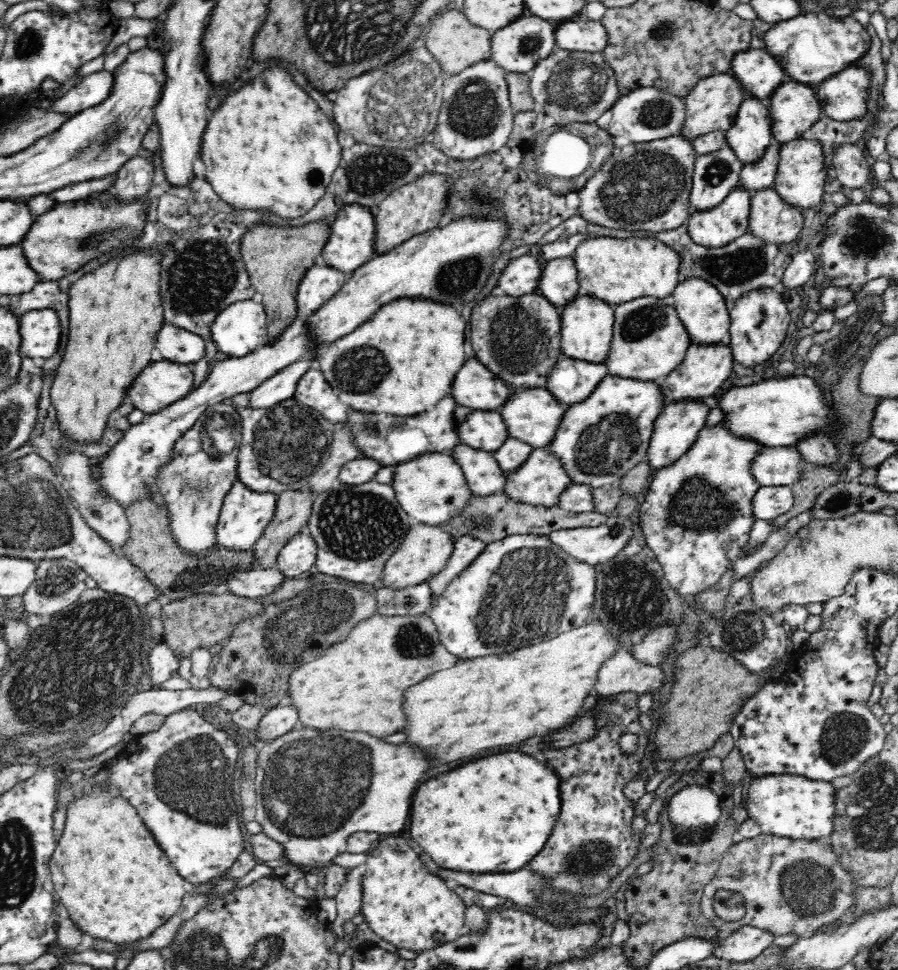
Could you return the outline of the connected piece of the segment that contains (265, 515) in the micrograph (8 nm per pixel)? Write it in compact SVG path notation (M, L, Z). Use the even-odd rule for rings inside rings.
M237 478L223 498L215 526L216 541L230 549L249 549L260 540L268 524L274 520L276 502L278 502L278 494L256 492Z

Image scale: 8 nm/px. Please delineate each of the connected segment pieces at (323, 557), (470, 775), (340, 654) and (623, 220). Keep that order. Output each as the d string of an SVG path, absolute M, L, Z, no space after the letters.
M338 478L313 501L306 531L318 543L315 562L318 572L345 578L351 584L364 587L382 579L388 558L400 548L413 523L398 501L394 487L376 480L346 484Z
M504 752L504 754L494 754L494 756L486 756L486 758L478 758L472 760L460 768L436 774L432 780L428 780L428 784L420 786L420 792L416 791L416 808L412 808L412 838L428 852L432 854L434 862L438 862L444 868L452 868L452 870L466 870L466 872L514 872L520 870L524 864L528 864L546 844L548 836L554 830L554 824L560 818L560 810L562 810L562 798L560 798L560 776L554 772L554 768L538 762L532 756L524 756L520 752Z
M427 614L414 616L374 615L360 622L344 643L328 648L320 660L314 660L302 668L296 668L291 679L292 703L298 707L300 720L314 728L344 728L360 730L370 735L382 737L402 732L408 726L408 716L404 712L404 696L410 686L420 684L430 674L452 668L461 660L450 654L448 648L440 642L440 632L432 617Z
M686 135L667 136L650 143L631 143L615 149L599 171L580 190L580 208L584 220L607 228L620 230L672 230L683 226L691 214L693 175L697 153L695 145Z

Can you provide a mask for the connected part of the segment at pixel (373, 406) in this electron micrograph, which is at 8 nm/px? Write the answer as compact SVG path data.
M400 298L386 304L367 323L324 348L317 368L324 373L340 400L357 412L388 416L418 416L430 412L442 398L452 394L452 384L466 362L466 322L454 308L424 304L421 298Z

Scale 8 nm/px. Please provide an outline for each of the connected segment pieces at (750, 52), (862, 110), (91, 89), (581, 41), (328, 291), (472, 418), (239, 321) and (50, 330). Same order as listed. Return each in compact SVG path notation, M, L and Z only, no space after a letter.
M766 48L748 49L736 54L730 71L740 77L746 93L767 101L789 80L780 59Z
M852 66L824 80L824 83L816 86L816 91L822 99L823 114L837 121L852 121L862 120L868 114L870 88L872 88L872 71L866 67Z
M99 70L85 77L72 86L66 94L48 103L46 108L52 114L72 116L77 112L103 101L109 95L113 83L113 72Z
M583 12L556 24L556 44L574 52L602 53L608 46L608 31L601 20L590 20Z
M328 264L312 266L305 274L296 296L298 315L305 318L314 316L314 312L320 311L328 300L343 290L350 278L351 272L342 272Z
M472 410L464 421L460 421L458 431L460 431L460 442L470 445L472 448L493 453L504 446L504 443L510 438L508 430L507 422L498 410Z
M242 300L216 315L210 330L220 352L241 357L265 343L268 315L263 303Z
M44 308L19 316L21 353L32 358L52 358L62 338L62 323L56 310Z

